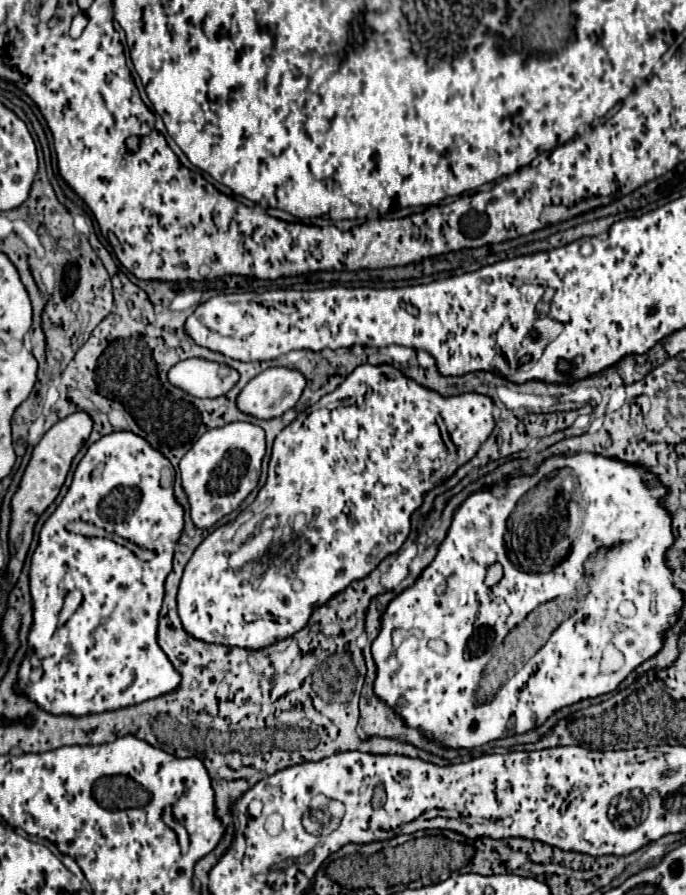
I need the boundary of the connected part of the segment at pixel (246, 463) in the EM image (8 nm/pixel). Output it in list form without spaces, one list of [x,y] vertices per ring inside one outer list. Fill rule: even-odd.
[[[231,422],[223,428],[207,430],[181,458],[181,486],[191,506],[191,520],[205,530],[231,514],[251,494],[259,482],[261,460],[265,456],[265,432],[249,422]]]

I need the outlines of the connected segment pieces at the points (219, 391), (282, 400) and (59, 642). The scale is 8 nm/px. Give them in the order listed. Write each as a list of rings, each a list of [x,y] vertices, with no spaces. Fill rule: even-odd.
[[[189,358],[183,362],[177,362],[169,374],[169,382],[183,392],[197,396],[197,398],[217,398],[227,394],[239,380],[237,370],[217,364],[217,362],[205,362],[201,358]]]
[[[269,368],[257,374],[237,396],[237,408],[259,420],[283,416],[291,410],[305,388],[305,378],[297,370]]]
[[[117,432],[117,434],[107,434],[105,438],[97,440],[95,444],[89,446],[89,450],[85,452],[85,456],[81,458],[81,462],[77,464],[77,470],[73,474],[73,482],[69,486],[69,492],[65,494],[63,502],[55,508],[55,512],[47,518],[47,522],[41,528],[39,534],[39,544],[31,556],[31,570],[29,570],[29,588],[31,588],[31,598],[33,598],[33,624],[27,636],[29,646],[33,648],[35,656],[41,658],[43,664],[43,676],[37,684],[37,692],[27,692],[29,700],[33,700],[43,712],[47,714],[95,714],[95,712],[107,712],[107,710],[119,710],[119,708],[127,708],[133,704],[141,704],[145,700],[163,696],[163,694],[171,694],[179,688],[181,684],[181,674],[173,668],[173,664],[169,662],[167,654],[161,650],[161,646],[157,644],[157,620],[159,620],[159,610],[163,604],[163,584],[167,574],[171,572],[171,562],[173,562],[173,550],[175,544],[181,536],[183,530],[183,508],[177,504],[175,496],[173,496],[173,480],[175,480],[175,470],[171,466],[171,462],[163,456],[157,454],[157,450],[153,450],[143,438],[137,438],[135,434],[129,432]],[[73,522],[87,522],[93,524],[95,528],[85,530],[85,528],[73,528]],[[127,544],[135,544],[139,548],[147,548],[155,552],[155,558],[151,560],[143,560],[139,558]],[[69,588],[79,588],[83,592],[83,602],[79,604],[79,608],[75,610],[75,614],[65,622],[59,624],[59,612],[61,612],[61,598],[67,594]]]

